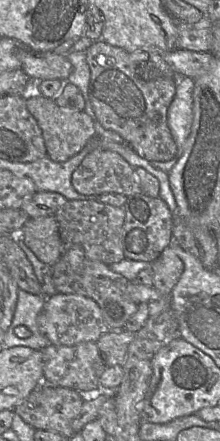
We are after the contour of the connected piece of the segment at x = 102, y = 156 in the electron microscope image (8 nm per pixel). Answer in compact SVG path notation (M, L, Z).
M93 149L73 172L71 181L75 190L86 196L143 193L135 168L110 150Z

